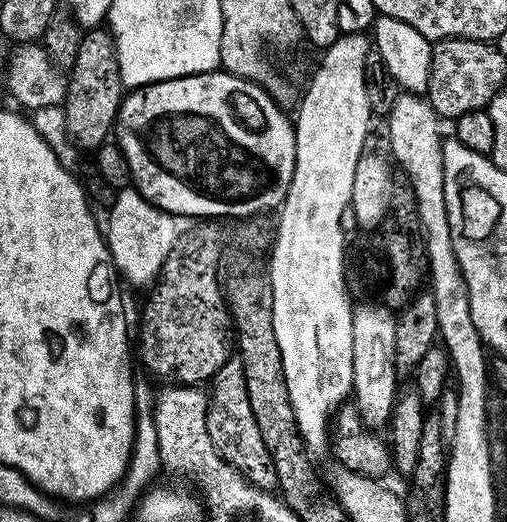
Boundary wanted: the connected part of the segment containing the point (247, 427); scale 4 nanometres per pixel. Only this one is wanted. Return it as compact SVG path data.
M237 356L227 359L224 366L211 377L210 387L208 390L210 404L209 410L206 412L206 425L209 437L212 438L212 444L216 446L218 456L226 464L233 465L253 486L263 490L275 489L278 483L275 466L260 435L256 418L252 415L243 364Z

